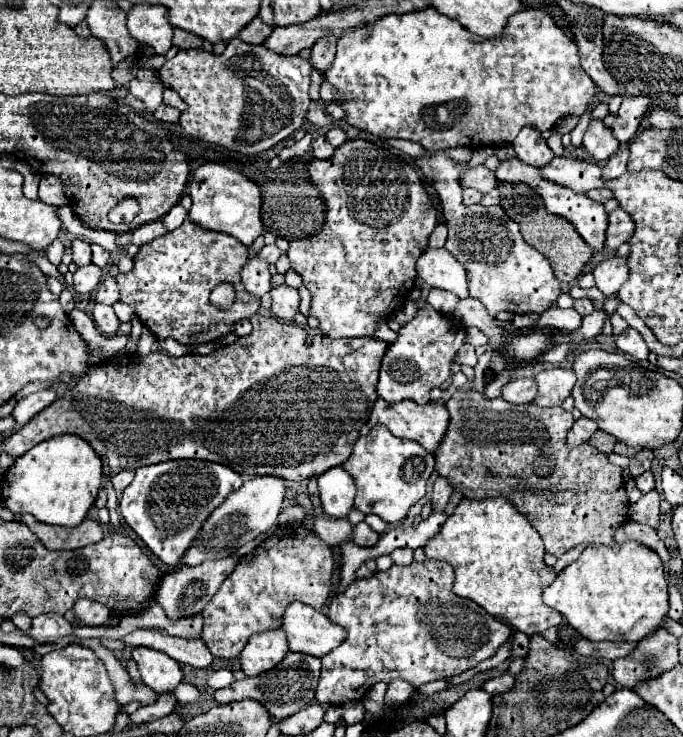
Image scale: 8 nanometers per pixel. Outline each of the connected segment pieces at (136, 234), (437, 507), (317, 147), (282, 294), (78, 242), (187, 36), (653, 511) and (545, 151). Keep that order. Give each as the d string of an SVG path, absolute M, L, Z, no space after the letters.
M152 221L152 223L140 225L136 231L132 231L132 239L130 239L130 243L142 247L144 243L148 243L148 241L152 241L152 239L162 237L166 231L168 231L168 229L164 227L162 221Z
M438 477L433 486L431 498L432 509L435 511L444 511L450 495L452 495L450 483L448 483L444 477Z
M318 135L312 143L312 155L316 159L330 159L334 155L334 147L328 143L326 135Z
M280 285L270 291L272 295L272 313L282 321L294 321L294 315L298 313L300 295L296 289Z
M72 239L70 241L70 251L72 251L72 261L82 267L90 263L90 243L84 239Z
M174 29L174 37L172 37L172 43L178 47L178 49L198 49L202 45L202 39L194 33L188 33L184 29Z
M650 491L650 493L644 493L636 503L630 505L630 521L636 521L636 523L644 523L644 525L650 525L650 527L658 527L658 511L660 507L660 495L658 491Z
M524 127L518 137L512 143L516 157L532 167L542 169L544 165L548 165L554 159L554 153L550 151L550 147L546 145L546 141L540 137L540 131L532 129L532 127Z

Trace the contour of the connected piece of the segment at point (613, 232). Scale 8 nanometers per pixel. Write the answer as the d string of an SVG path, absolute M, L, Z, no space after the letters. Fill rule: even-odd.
M614 209L608 215L608 229L606 229L606 247L616 251L622 243L626 243L634 233L634 223L630 215L624 215L624 209Z

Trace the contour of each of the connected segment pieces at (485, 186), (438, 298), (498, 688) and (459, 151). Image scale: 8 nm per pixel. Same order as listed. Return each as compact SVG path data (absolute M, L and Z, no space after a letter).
M466 165L466 169L460 173L460 185L462 187L472 187L472 189L476 189L480 193L488 193L498 183L496 183L494 173L490 169L486 169L484 165L478 165L478 167Z
M432 289L430 295L428 295L428 303L430 303L436 311L446 313L446 315L454 311L454 307L456 307L458 301L460 301L460 299L458 299L456 295L452 295L452 293L448 293L448 291L440 291L440 289Z
M506 673L506 675L500 675L500 677L494 677L494 679L490 679L490 681L486 681L484 683L484 689L488 691L488 693L504 693L504 691L510 691L512 687L514 687L514 683L516 683L516 675L510 675L510 673Z
M456 147L456 149L446 149L446 155L450 157L450 159L456 161L456 163L461 163L462 165L468 164L471 156L472 149L468 149L468 147Z

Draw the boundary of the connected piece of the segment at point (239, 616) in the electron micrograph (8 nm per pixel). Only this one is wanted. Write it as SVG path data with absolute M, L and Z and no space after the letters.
M302 523L280 525L270 539L266 539L254 551L250 551L248 555L244 555L240 559L236 569L220 585L218 593L204 607L202 639L206 641L210 653L220 659L236 659L254 633L282 627L282 615L284 615L288 603L302 601L302 603L314 607L316 611L320 611L332 593L332 575L336 569L334 563L336 563L334 549L330 545L326 545L320 537L316 537L312 529L304 527Z

